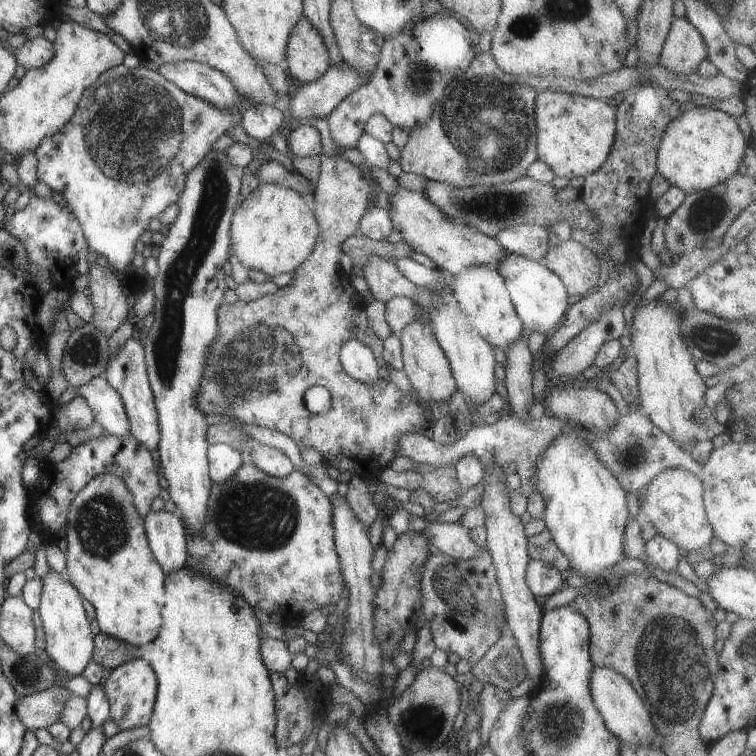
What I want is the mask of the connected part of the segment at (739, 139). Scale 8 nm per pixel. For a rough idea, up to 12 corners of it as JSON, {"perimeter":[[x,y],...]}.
{"perimeter":[[689,107],[668,124],[657,173],[686,194],[739,174],[734,116]]}

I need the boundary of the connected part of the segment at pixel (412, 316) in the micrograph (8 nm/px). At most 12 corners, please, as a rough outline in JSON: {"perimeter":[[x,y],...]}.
{"perimeter":[[405,297],[386,303],[397,335],[417,321],[432,326],[429,312]]}

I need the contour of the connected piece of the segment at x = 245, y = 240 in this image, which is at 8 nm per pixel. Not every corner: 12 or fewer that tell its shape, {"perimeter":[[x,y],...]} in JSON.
{"perimeter":[[273,183],[237,208],[232,260],[293,273],[321,236],[310,198]]}

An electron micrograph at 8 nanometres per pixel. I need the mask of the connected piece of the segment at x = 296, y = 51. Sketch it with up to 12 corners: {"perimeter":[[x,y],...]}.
{"perimeter":[[303,18],[287,45],[288,71],[298,84],[319,80],[329,57]]}

